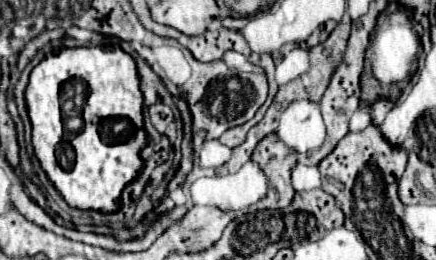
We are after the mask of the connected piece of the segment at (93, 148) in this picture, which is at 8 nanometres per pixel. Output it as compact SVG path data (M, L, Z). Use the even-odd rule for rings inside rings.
M118 45L78 47L52 53L32 69L26 87L26 105L32 121L34 155L64 201L76 209L114 213L120 207L124 187L134 183L144 169L140 153L148 143L142 115L144 95L140 93L140 75L136 73L134 59Z

